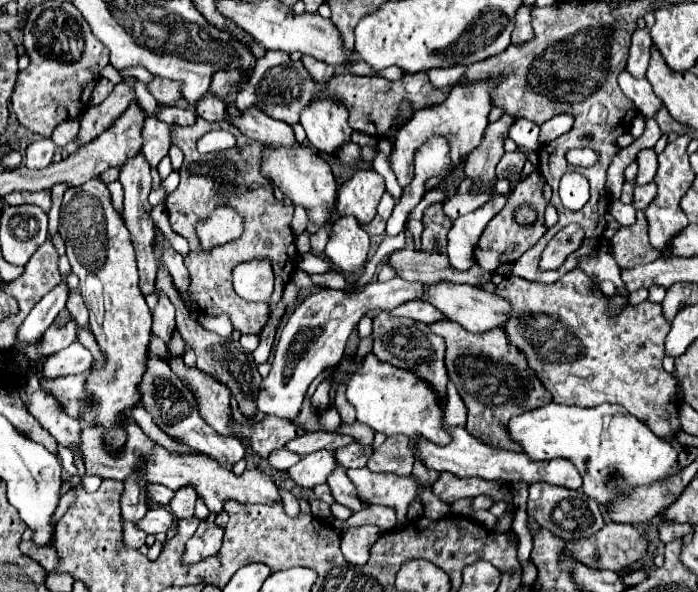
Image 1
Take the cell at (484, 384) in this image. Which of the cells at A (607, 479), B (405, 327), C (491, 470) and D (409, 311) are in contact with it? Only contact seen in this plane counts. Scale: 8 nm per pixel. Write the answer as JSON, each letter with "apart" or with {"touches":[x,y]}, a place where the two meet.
{"A":{"touches":[517,415]},"B":{"touches":[444,349]},"C":{"touches":[487,444]},"D":{"touches":[436,320]}}

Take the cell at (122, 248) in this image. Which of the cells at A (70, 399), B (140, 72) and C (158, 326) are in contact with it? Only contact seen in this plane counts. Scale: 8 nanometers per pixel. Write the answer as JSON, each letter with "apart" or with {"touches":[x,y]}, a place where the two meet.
{"A":{"touches":[82,396]},"B":"apart","C":{"touches":[150,323]}}

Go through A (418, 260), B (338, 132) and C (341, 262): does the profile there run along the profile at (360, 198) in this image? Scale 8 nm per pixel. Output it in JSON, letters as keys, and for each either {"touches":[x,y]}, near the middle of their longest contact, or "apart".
{"A":"apart","B":"apart","C":{"touches":[351,215]}}

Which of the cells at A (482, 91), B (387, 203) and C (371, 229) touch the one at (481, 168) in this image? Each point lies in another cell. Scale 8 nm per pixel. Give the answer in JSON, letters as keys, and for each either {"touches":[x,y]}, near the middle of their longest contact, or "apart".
{"A":{"touches":[478,143]},"B":"apart","C":"apart"}

